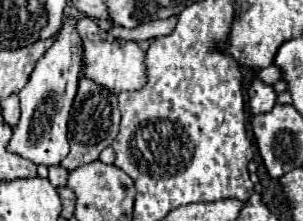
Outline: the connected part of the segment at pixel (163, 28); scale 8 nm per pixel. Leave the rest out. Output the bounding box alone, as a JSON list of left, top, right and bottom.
[109,16,177,42]

